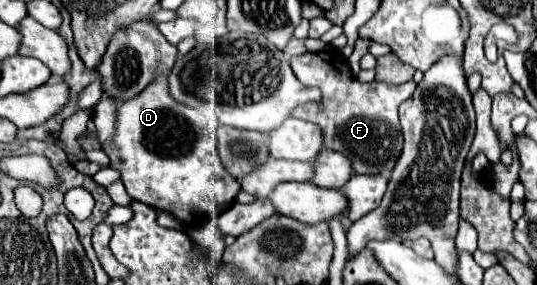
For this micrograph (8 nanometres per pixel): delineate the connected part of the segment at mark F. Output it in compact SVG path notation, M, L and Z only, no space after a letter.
M327 49L319 53L305 51L289 59L293 73L305 85L319 87L323 93L323 103L307 103L293 111L293 117L311 121L323 129L325 147L343 153L355 173L385 173L393 171L401 149L403 133L399 125L399 105L407 101L415 91L415 81L401 85L371 81L361 83L353 77L345 55L339 49Z

